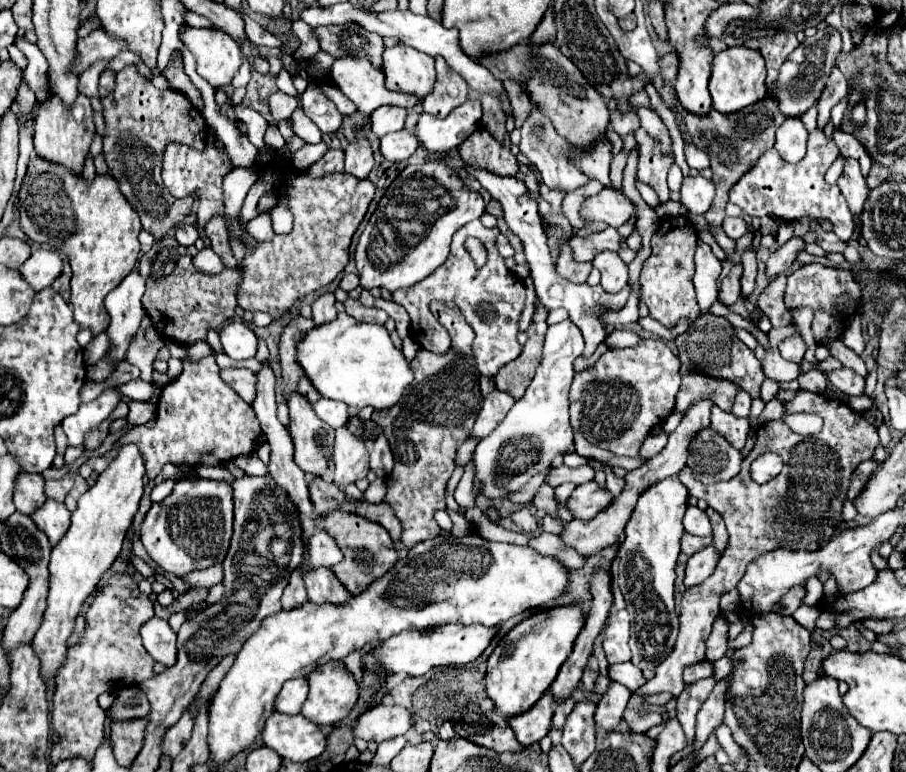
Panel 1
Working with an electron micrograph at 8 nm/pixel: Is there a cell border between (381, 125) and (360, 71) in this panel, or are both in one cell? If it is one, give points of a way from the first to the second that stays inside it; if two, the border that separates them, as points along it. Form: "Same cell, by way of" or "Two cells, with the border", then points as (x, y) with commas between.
Two cells, with the border (370, 114), (373, 113), (373, 111), (376, 111), (379, 107), (385, 105), (404, 107), (408, 110)

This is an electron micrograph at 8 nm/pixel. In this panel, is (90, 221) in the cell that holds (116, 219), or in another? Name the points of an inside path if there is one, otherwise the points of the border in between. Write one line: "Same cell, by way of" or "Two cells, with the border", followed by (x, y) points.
Same cell, by way of (103, 218)

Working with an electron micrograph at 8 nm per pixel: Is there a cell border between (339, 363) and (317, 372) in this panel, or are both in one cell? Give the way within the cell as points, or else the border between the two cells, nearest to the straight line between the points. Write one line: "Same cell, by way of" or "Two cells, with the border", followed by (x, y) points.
Same cell, by way of (322, 356)

